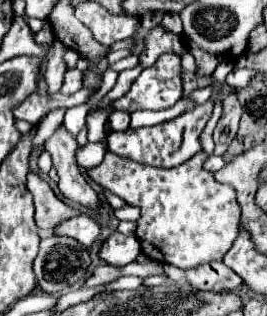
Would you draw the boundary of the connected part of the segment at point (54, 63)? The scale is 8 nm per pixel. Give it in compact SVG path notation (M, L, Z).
M57 39L53 41L49 53L47 53L47 61L45 61L45 85L47 85L47 95L55 95L61 91L63 85L63 77L67 73L67 63L63 59L67 47L61 45Z

